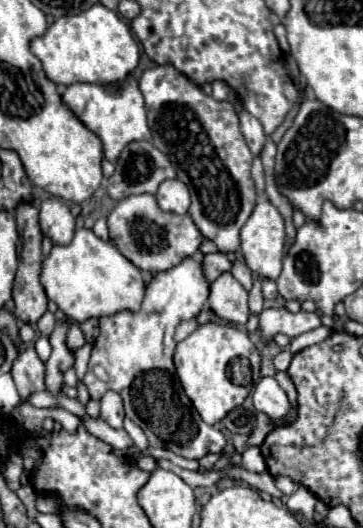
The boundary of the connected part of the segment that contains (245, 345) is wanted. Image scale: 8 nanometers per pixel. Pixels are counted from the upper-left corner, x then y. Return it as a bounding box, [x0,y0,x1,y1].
[175,322,259,424]

